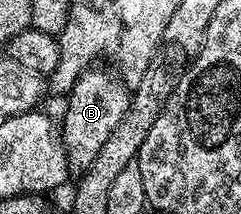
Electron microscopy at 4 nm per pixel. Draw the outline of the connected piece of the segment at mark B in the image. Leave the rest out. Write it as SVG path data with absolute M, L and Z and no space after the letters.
M92 66L82 72L77 82L71 87L66 97L67 109L63 112L63 124L61 120L61 135L63 137L63 149L67 155L67 166L72 173L82 174L89 170L93 158L105 146L109 134L117 130L117 122L125 118L125 114L131 105L131 92L126 84L119 79L114 71Z

